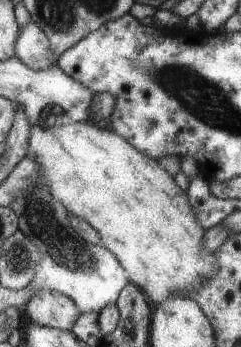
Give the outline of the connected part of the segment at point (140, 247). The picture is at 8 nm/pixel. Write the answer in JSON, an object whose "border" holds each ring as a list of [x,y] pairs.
{"border":[[[62,118],[51,128],[33,124],[29,130],[27,156],[33,156],[47,182],[49,193],[73,214],[89,222],[101,236],[101,244],[109,250],[128,275],[128,281],[137,286],[150,306],[173,302],[177,290],[195,290],[199,282],[205,282],[215,268],[215,253],[203,252],[203,236],[206,230],[193,214],[188,192],[182,190],[157,160],[141,154],[123,136],[110,130],[105,124],[91,121],[72,122]]]}

